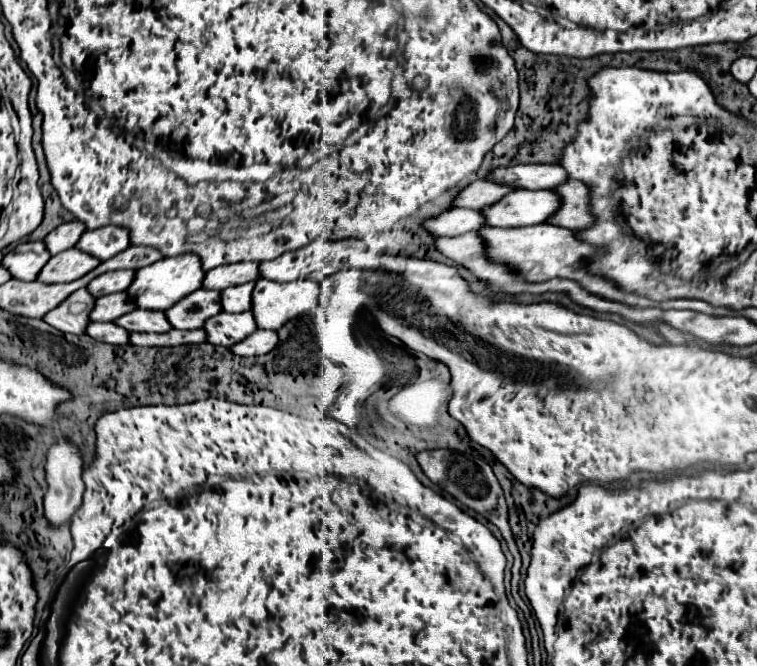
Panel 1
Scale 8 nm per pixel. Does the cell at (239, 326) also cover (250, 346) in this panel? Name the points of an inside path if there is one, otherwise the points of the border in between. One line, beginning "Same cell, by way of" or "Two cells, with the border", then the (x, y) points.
Two cells, with the border (230, 348), (234, 346), (234, 344), (238, 344), (238, 342), (244, 340), (244, 338), (247, 338), (250, 334), (253, 334), (257, 330), (257, 328)

